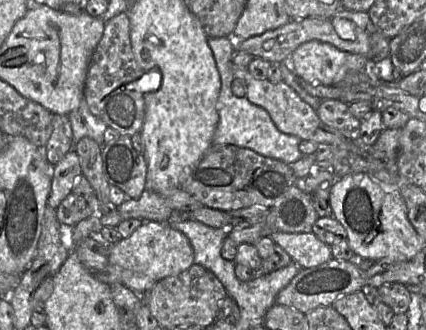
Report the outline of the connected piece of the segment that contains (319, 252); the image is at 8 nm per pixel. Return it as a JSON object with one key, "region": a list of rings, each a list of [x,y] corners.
{"region":[[[278,232],[270,236],[302,268],[321,265],[333,258],[331,246],[323,243],[313,233]]]}

